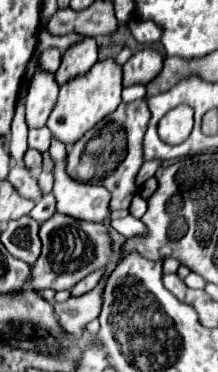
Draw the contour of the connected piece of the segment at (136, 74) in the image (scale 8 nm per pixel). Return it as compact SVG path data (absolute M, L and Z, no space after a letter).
M142 49L136 55L132 55L124 65L124 87L134 83L148 83L152 81L160 69L162 69L164 57L154 49Z

